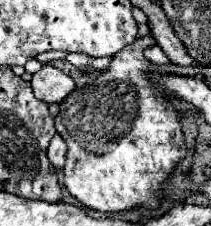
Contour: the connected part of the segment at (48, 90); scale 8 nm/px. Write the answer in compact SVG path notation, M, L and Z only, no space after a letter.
M45 64L39 72L33 74L31 86L33 86L35 98L49 104L49 102L61 102L63 96L67 96L75 88L75 82L63 70Z

